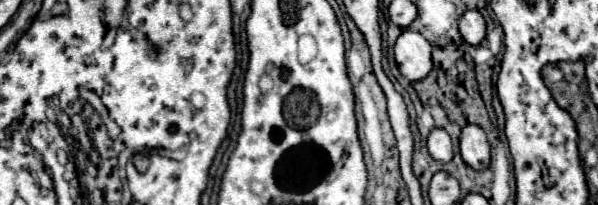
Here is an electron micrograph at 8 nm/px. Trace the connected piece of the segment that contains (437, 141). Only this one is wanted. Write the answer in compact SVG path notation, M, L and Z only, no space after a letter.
M442 128L432 130L426 144L428 144L428 152L430 152L430 156L434 160L444 162L444 164L448 164L452 160L452 156L454 156L454 152L452 152L452 140L450 140L450 136L448 136L446 130L442 130Z

